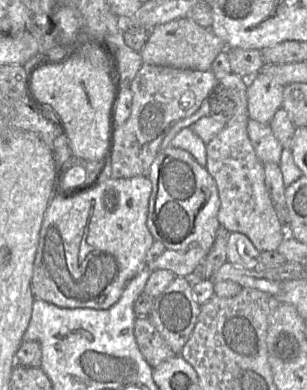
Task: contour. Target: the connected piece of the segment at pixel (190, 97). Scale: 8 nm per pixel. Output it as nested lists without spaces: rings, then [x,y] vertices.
[[[143,63],[130,84],[133,92],[132,110],[128,120],[118,126],[115,132],[114,148],[111,157],[113,178],[148,177],[151,165],[160,152],[160,146],[170,129],[178,121],[192,116],[209,98],[218,80],[212,70],[199,71],[169,66],[150,65]]]

